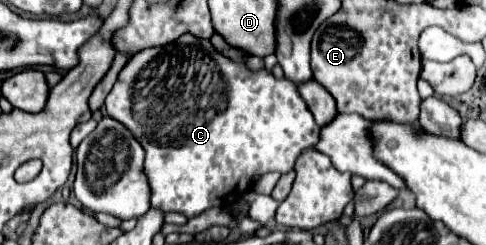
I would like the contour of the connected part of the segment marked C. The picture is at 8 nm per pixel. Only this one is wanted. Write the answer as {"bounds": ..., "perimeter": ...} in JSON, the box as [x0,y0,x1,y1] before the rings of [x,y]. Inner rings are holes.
{"bounds":[104,37,320,219],"perimeter":[[[188,37],[134,53],[118,73],[104,105],[106,113],[122,121],[146,149],[152,207],[178,211],[188,219],[210,207],[232,205],[252,189],[254,177],[272,171],[280,175],[294,171],[296,159],[320,141],[320,127],[292,81],[276,79],[266,67],[252,71],[246,63],[232,61],[216,51],[210,39]]]}

